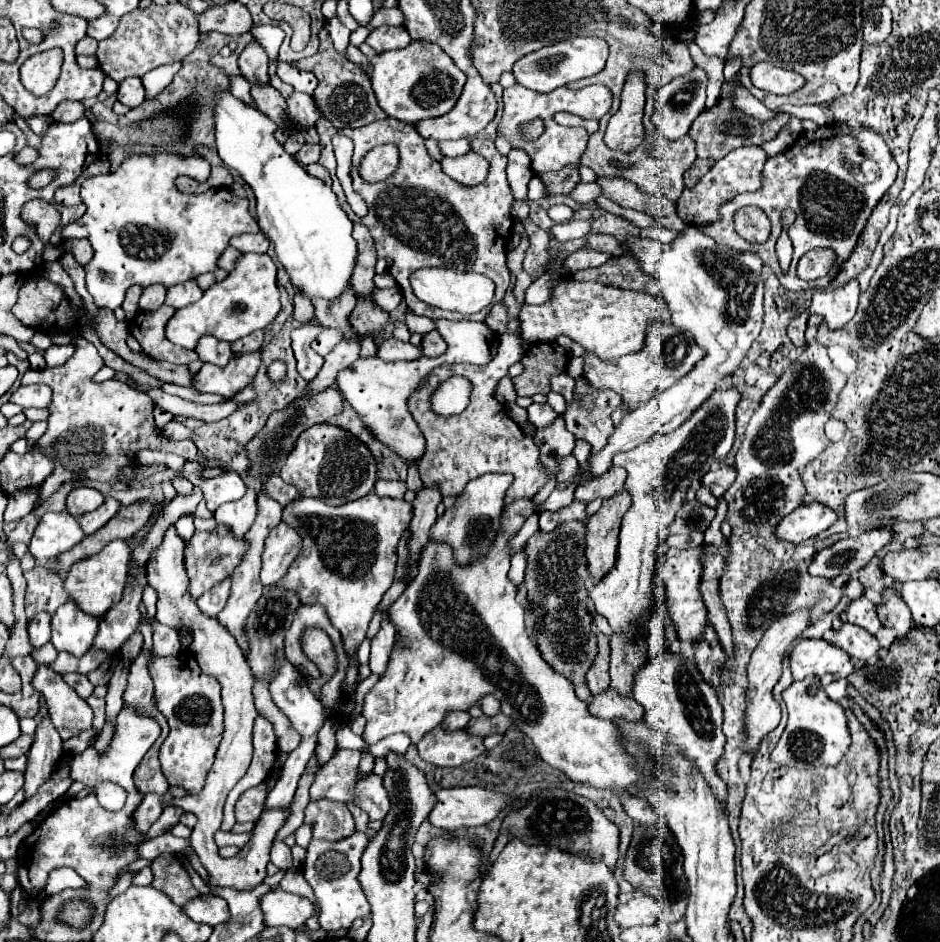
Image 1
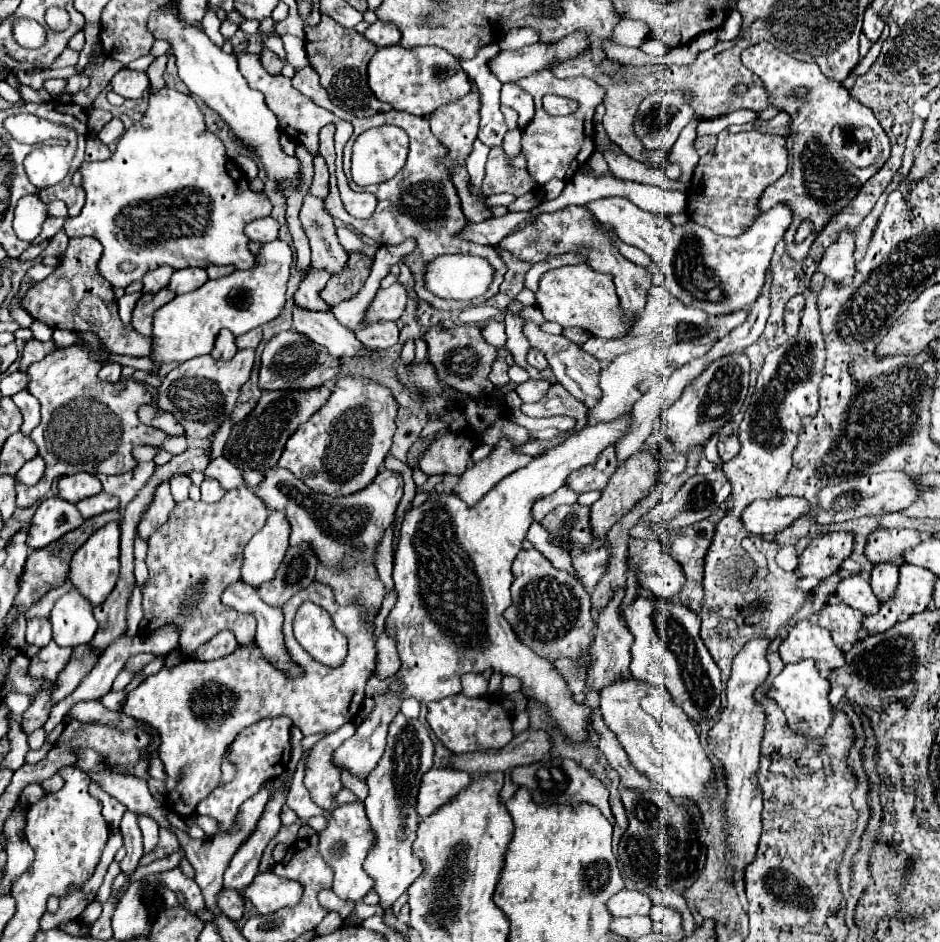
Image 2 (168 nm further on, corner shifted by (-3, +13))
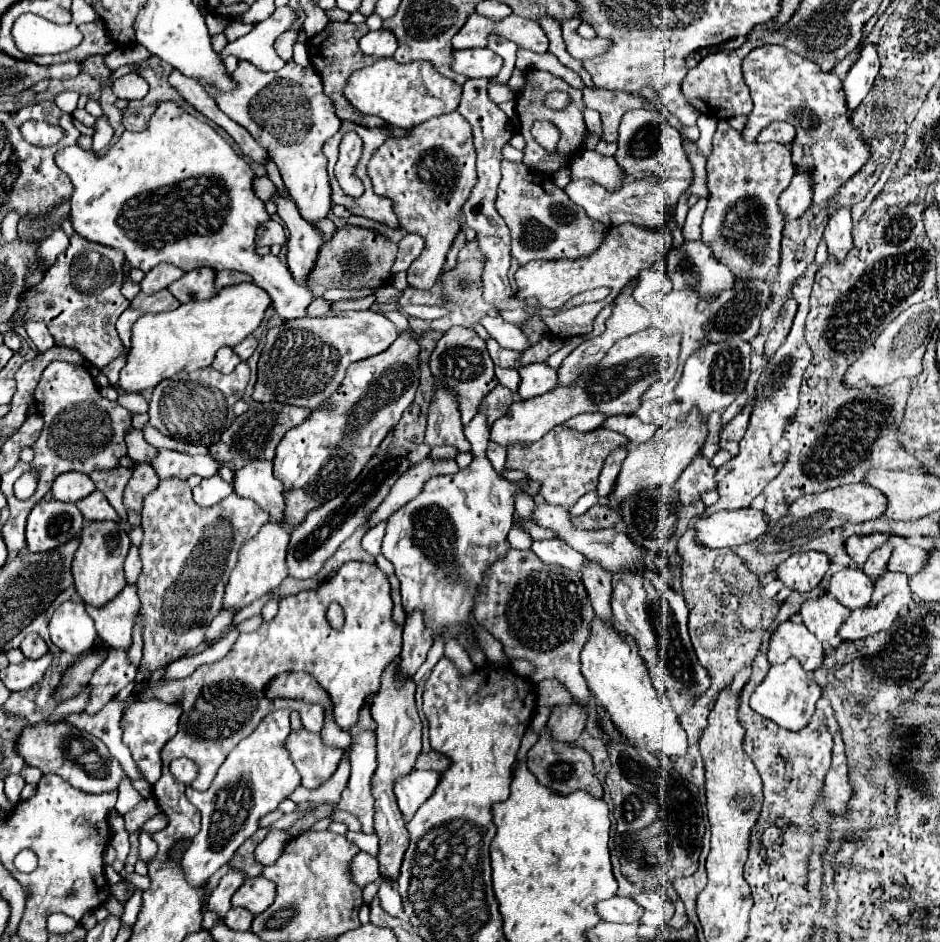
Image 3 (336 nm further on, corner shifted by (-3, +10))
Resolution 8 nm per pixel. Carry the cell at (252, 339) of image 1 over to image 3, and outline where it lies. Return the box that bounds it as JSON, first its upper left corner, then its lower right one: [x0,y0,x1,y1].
[233,335,257,361]

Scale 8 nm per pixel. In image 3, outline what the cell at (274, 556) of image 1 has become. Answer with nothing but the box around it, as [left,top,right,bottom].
[223,521,289,609]

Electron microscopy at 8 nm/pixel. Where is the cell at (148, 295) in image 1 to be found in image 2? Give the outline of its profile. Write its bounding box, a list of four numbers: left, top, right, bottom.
[143,266,175,294]

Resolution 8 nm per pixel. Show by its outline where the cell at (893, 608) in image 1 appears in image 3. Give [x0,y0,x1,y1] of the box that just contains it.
[863,543,893,581]

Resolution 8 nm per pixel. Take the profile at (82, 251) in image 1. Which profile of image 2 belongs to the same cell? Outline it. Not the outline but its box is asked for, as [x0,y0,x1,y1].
[23,236,151,356]

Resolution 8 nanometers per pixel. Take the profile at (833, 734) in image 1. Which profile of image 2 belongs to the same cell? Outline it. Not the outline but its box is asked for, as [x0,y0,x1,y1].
[767,660,833,738]

